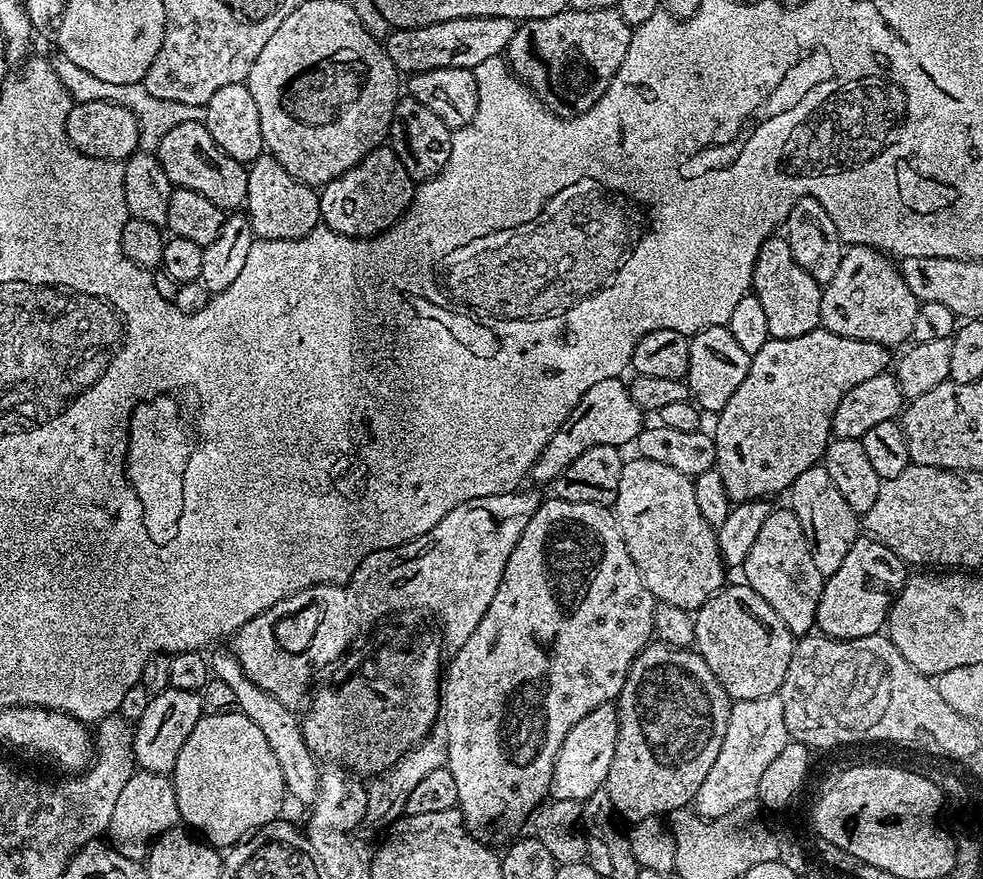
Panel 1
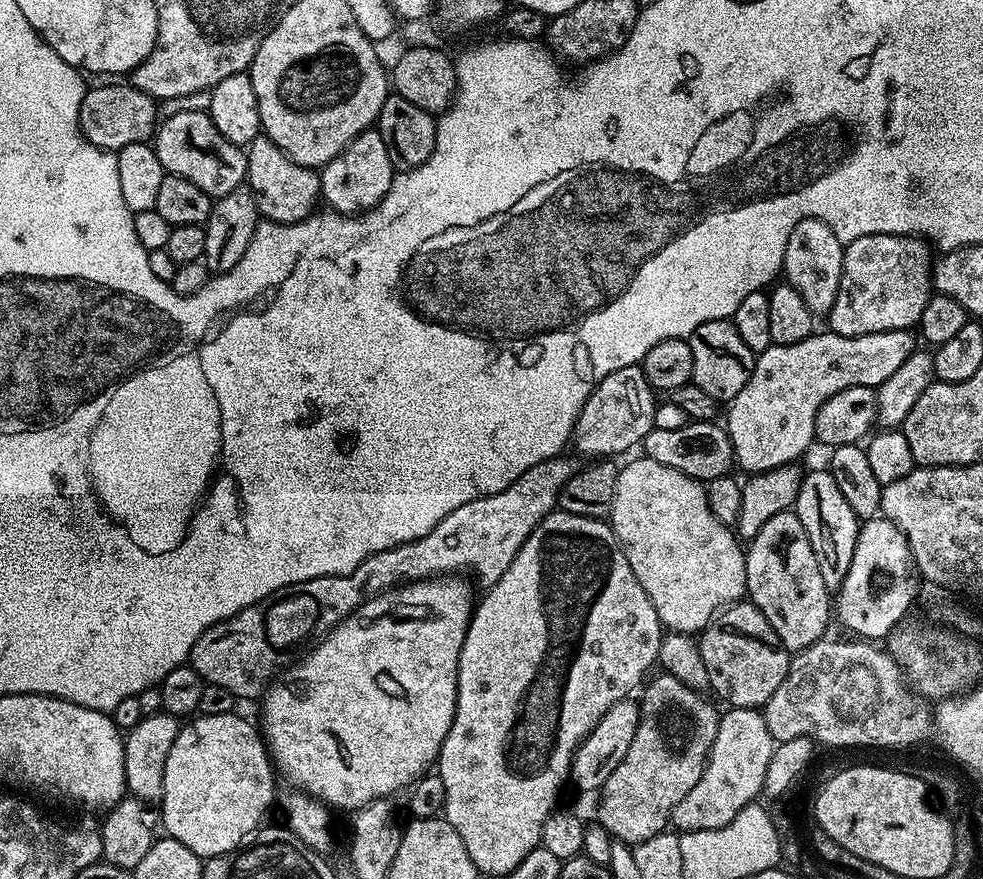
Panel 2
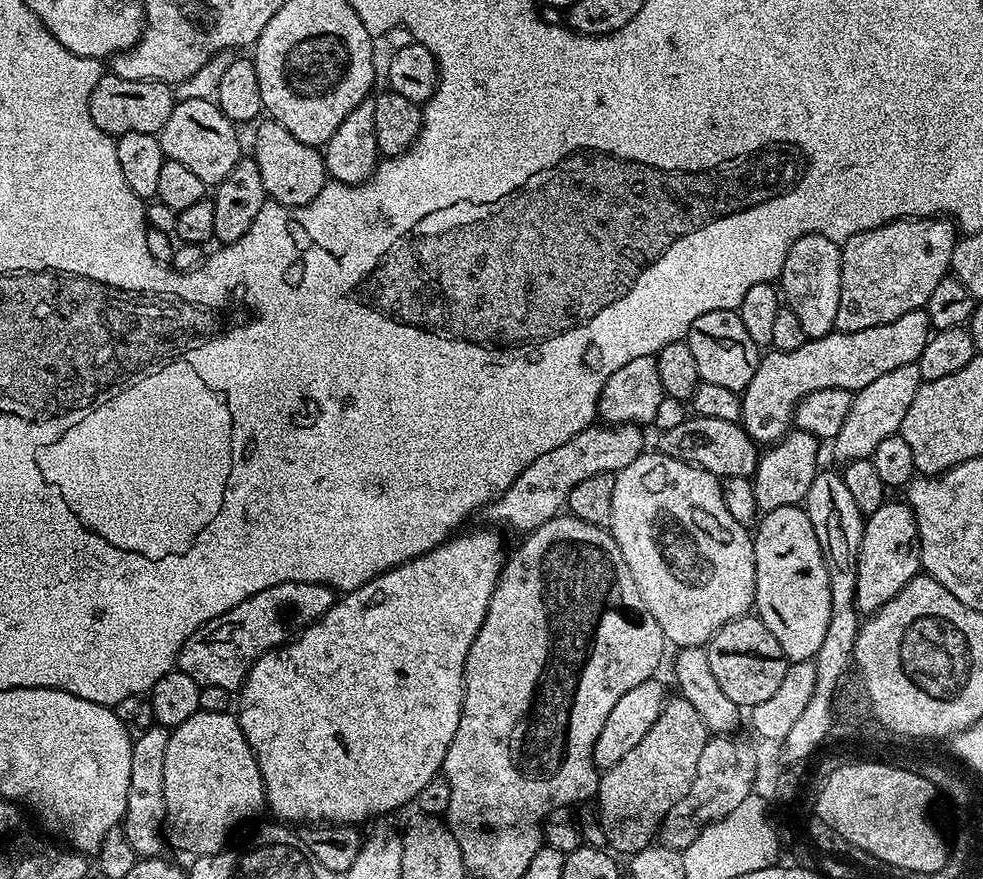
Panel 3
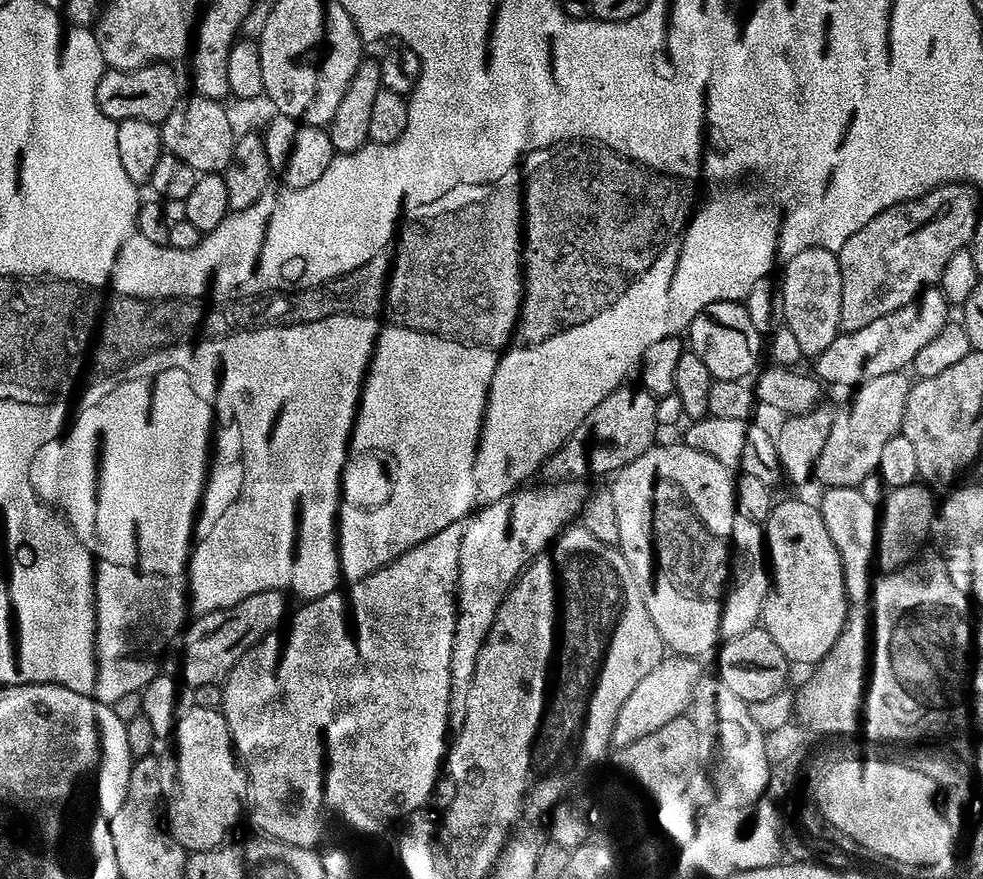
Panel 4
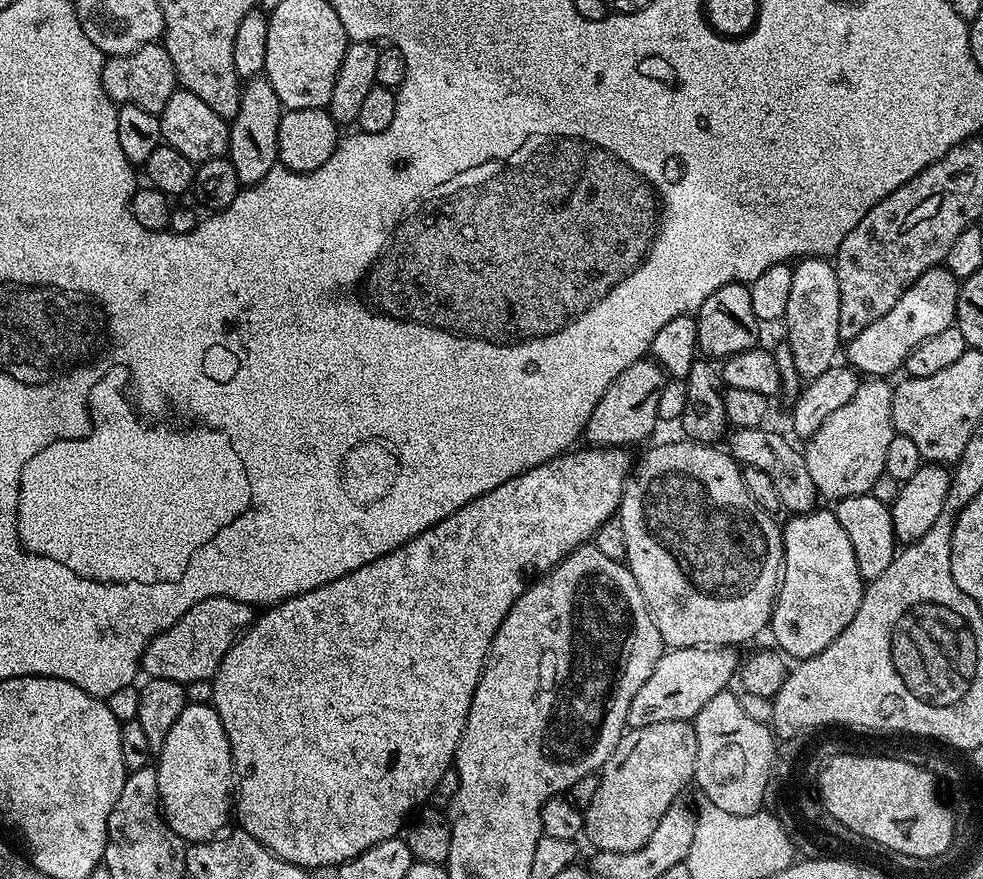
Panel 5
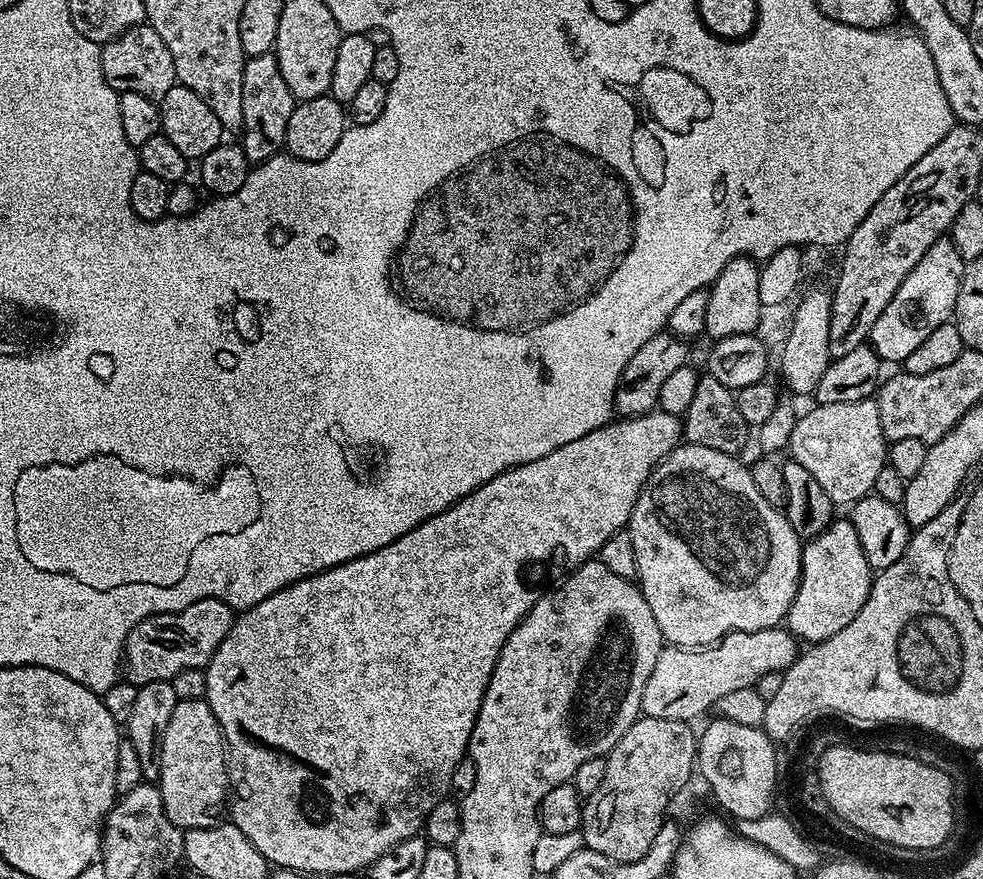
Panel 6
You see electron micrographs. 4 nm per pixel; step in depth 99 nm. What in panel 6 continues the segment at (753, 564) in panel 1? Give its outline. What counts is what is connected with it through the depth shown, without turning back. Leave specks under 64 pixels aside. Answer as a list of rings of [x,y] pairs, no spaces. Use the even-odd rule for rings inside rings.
[[[833,519],[826,531],[811,537],[800,553],[800,585],[786,617],[786,627],[797,641],[814,645],[830,638],[850,623],[850,618],[862,610],[862,602],[872,589],[874,569],[866,562],[858,530],[851,519]]]

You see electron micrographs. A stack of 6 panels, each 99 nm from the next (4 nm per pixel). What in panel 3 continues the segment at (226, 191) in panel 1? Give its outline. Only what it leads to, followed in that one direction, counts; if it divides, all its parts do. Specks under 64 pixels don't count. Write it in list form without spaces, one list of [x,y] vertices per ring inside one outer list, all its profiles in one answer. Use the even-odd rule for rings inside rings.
[[[190,98],[179,101],[172,107],[170,118],[166,118],[166,126],[162,126],[158,135],[167,159],[182,162],[182,166],[187,166],[193,174],[202,178],[205,186],[215,186],[224,181],[226,174],[230,174],[230,170],[234,170],[234,166],[242,158],[240,140],[236,137],[236,132],[238,132],[237,125],[228,120],[226,114],[222,114],[220,105],[216,103],[215,99]]]

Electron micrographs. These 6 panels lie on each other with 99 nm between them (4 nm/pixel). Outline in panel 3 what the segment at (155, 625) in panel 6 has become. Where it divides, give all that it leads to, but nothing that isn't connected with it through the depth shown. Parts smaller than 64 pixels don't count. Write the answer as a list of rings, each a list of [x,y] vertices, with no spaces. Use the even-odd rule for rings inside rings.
[[[282,582],[278,586],[258,590],[258,594],[238,602],[238,606],[234,606],[234,610],[226,610],[226,614],[206,622],[201,628],[194,630],[194,634],[190,634],[190,638],[186,638],[178,657],[179,671],[190,674],[190,678],[194,678],[196,683],[201,686],[222,686],[229,690],[239,689],[244,679],[248,677],[253,662],[262,653],[273,651],[287,644],[289,640],[293,639],[294,634],[303,632],[319,616],[324,616],[326,610],[332,608],[333,603],[333,589],[326,584]]]

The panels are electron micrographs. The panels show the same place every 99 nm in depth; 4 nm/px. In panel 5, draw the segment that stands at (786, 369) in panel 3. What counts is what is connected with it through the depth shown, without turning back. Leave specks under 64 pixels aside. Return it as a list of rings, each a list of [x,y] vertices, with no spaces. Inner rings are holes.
[[[937,266],[926,270],[926,274],[911,284],[902,298],[898,298],[898,302],[894,302],[894,306],[890,306],[882,318],[878,318],[878,322],[870,322],[870,326],[866,326],[858,338],[847,341],[847,363],[868,378],[888,378],[891,372],[899,373],[910,350],[914,350],[918,342],[955,325],[959,293],[957,278],[947,268]]]

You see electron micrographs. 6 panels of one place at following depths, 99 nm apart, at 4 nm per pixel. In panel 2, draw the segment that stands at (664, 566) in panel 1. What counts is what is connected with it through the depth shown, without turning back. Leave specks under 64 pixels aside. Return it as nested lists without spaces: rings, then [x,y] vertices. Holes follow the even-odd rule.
[[[639,459],[620,468],[610,513],[612,530],[630,562],[630,570],[634,570],[634,578],[638,578],[642,590],[646,590],[661,625],[673,632],[699,634],[721,609],[737,603],[747,593],[745,549],[735,531],[714,516],[701,481],[670,466],[662,466],[662,462]]]

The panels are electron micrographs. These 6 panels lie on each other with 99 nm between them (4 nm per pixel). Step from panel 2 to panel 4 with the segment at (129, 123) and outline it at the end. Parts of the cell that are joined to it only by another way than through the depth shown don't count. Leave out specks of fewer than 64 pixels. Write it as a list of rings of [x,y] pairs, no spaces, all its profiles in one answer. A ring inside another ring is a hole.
[[[168,62],[147,64],[129,72],[108,68],[102,74],[96,91],[96,101],[102,114],[106,114],[106,118],[117,122],[130,118],[142,118],[151,124],[163,124],[170,110],[174,110],[174,106],[182,99],[180,80],[172,68],[175,67]]]

